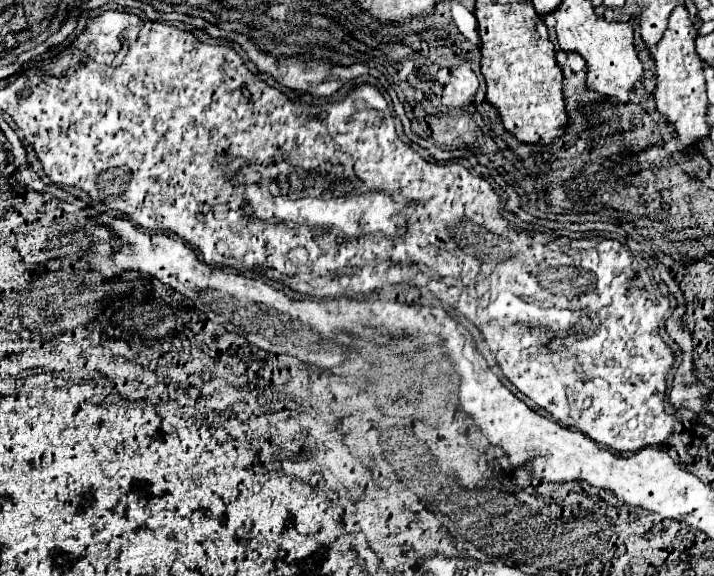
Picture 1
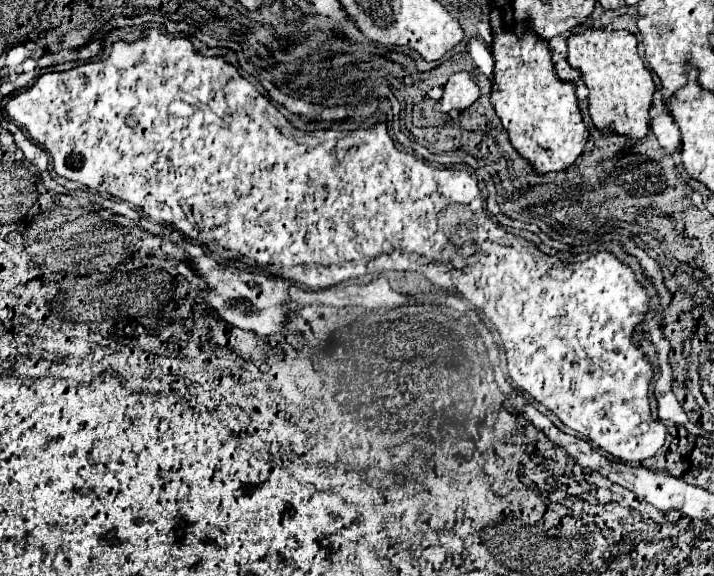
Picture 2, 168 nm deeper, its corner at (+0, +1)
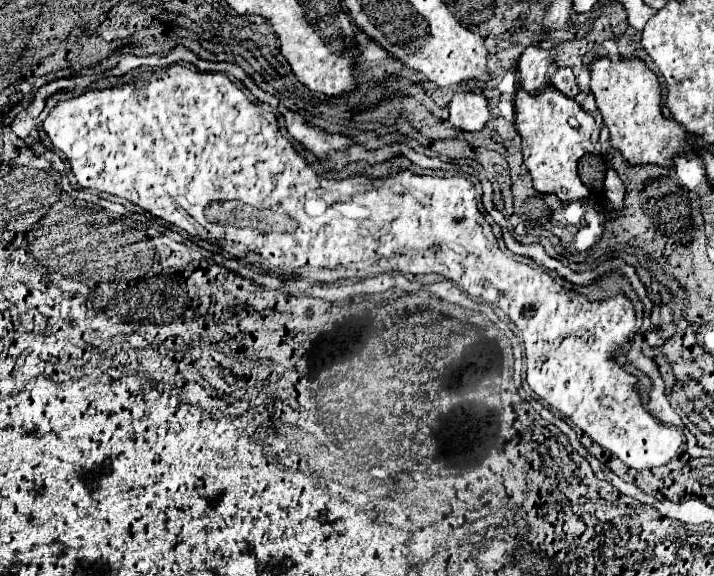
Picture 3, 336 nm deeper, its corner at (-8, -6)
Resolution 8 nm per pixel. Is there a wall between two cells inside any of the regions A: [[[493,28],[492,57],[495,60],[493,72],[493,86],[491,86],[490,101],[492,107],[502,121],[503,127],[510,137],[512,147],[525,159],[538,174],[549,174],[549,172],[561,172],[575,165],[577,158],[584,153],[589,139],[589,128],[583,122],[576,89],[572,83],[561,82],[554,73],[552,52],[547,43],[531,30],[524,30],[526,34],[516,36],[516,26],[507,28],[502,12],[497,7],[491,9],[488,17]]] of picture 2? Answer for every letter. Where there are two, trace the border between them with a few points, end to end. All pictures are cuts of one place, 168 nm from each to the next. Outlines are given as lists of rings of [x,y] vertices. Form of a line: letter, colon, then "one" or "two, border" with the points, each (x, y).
A: one

